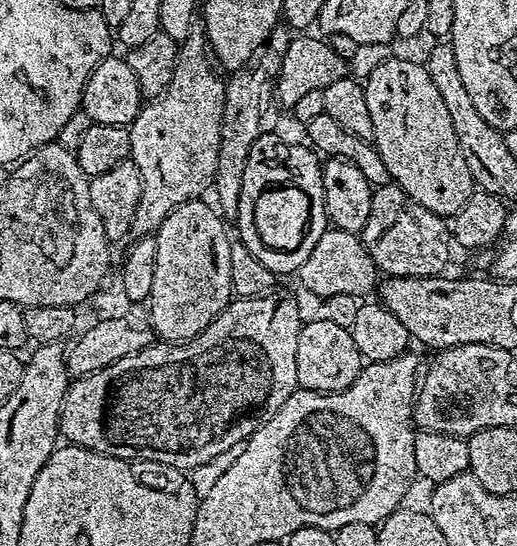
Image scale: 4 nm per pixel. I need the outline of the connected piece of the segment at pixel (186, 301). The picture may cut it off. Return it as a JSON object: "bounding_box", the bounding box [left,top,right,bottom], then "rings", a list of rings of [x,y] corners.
{"bounding_box":[148,200,232,344],"rings":[[[206,200],[180,204],[180,208],[173,210],[168,216],[168,220],[164,220],[164,224],[160,224],[158,233],[153,235],[156,244],[156,273],[148,299],[148,307],[150,306],[148,322],[155,335],[163,342],[173,344],[192,340],[197,334],[204,332],[204,328],[208,328],[208,324],[212,324],[212,320],[216,320],[216,316],[220,316],[222,309],[232,300],[230,289],[232,238],[231,235],[226,235],[226,226],[222,223],[223,215],[211,203],[210,206]]]}

